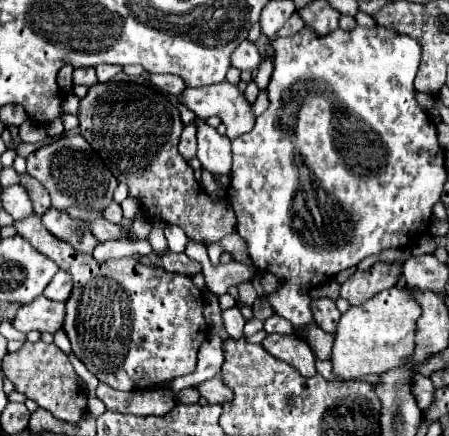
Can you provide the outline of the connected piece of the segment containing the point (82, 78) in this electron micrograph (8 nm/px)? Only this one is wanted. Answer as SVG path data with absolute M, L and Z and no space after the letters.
M94 67L76 68L73 71L73 82L74 85L94 86L98 82Z

